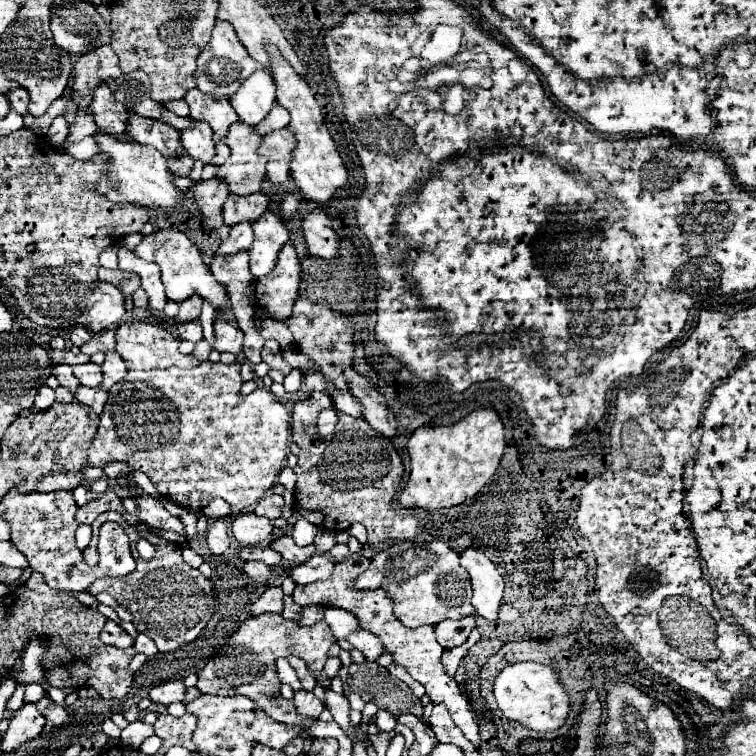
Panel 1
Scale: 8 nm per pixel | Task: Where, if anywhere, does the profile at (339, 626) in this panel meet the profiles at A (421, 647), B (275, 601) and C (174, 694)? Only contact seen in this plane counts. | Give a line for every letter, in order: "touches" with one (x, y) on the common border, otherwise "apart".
A: touches (347, 611)
B: apart
C: apart

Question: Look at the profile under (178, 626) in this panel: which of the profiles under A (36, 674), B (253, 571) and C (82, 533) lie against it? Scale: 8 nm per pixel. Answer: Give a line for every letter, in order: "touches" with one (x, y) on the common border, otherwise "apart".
A: apart
B: apart
C: touches (90, 537)

